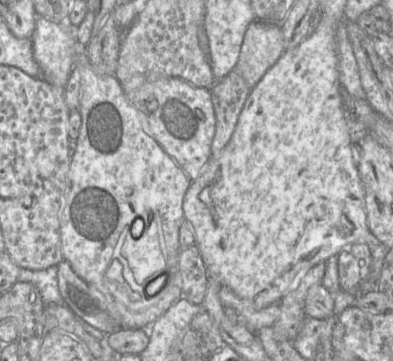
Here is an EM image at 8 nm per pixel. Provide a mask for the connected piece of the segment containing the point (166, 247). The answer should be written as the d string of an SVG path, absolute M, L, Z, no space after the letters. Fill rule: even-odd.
M37 17L30 38L33 57L42 78L56 88L65 88L77 55L83 62L78 109L81 127L76 150L71 157L60 218L63 259L80 278L103 294L110 314L122 328L148 329L182 297L182 279L178 270L181 250L179 229L185 219L183 199L192 181L150 132L144 130L143 115L128 101L118 79L114 75L98 74L93 70L85 54L85 46L80 45L74 37L74 28L67 22L56 23ZM136 218L141 218L145 226L138 238L131 235L131 226ZM163 273L168 274L165 286L158 294L148 297L145 294L146 285Z

